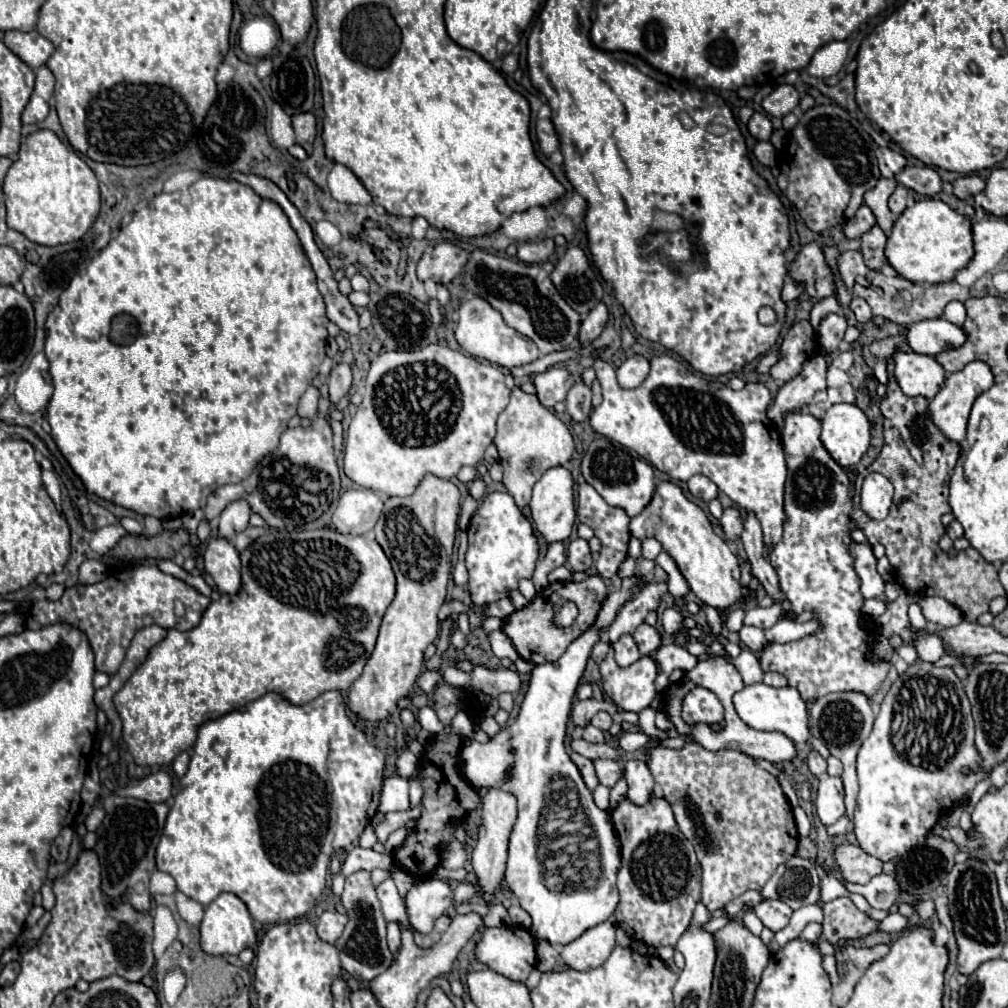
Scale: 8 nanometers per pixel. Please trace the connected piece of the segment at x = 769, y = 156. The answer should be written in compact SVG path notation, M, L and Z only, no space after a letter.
M760 141L760 143L754 147L754 155L756 155L756 159L758 159L762 165L768 165L768 167L774 167L774 165L776 165L776 149L774 149L772 143L768 143L768 141Z

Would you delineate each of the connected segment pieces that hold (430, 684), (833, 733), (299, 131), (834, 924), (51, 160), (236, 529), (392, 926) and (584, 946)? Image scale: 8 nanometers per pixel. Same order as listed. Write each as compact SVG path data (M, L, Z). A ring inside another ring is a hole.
M424 669L424 671L420 673L420 677L418 677L418 681L416 681L416 683L424 689L424 693L432 695L432 693L434 693L434 689L440 685L440 681L442 681L442 673L440 673L440 671Z
M856 691L830 693L830 695L826 695L826 699L816 699L812 703L812 709L810 709L812 735L822 739L826 743L826 747L830 749L830 753L834 757L838 757L844 765L842 779L844 779L844 789L846 789L846 813L848 813L848 817L852 817L852 813L854 813L856 795L858 795L856 753L858 753L862 741L872 731L872 721L874 721L874 713L872 713L870 699L864 697L864 693L856 693Z
M298 113L292 115L292 127L296 133L296 141L306 149L306 153L312 151L312 143L316 137L316 119L312 113Z
M838 897L822 905L824 909L824 939L832 945L840 939L864 939L870 933L880 931L880 921L870 919L868 913L860 911L850 897Z
M40 129L24 139L18 159L10 165L2 187L8 209L8 227L40 245L54 247L78 241L100 211L96 175L72 147L64 145L50 129Z
M234 501L230 503L222 515L220 515L220 527L218 527L218 535L232 541L240 531L244 531L248 527L248 519L250 519L250 505L248 501Z
M388 923L388 947L392 953L396 953L400 949L400 927L398 923Z
M604 921L588 929L578 939L562 947L560 951L562 963L576 971L590 971L600 967L608 959L612 947L616 945L614 931L616 931L616 925L610 921Z

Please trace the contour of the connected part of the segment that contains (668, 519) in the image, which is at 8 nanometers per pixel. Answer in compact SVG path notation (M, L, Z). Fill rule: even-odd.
M662 481L656 487L650 505L630 521L630 533L638 539L648 537L646 521L652 517L658 517L658 525L656 529L650 531L650 537L662 543L664 551L676 561L680 573L684 575L690 589L702 603L724 611L734 605L744 605L754 597L754 591L740 583L740 565L736 555L730 551L730 545L714 533L704 511L692 501L688 501L678 485L670 481Z

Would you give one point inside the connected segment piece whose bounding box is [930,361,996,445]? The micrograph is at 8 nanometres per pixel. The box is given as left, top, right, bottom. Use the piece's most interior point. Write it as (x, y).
(950, 408)

